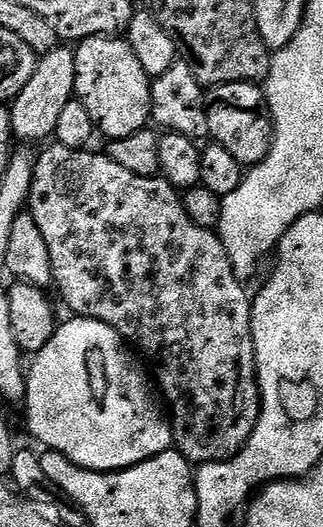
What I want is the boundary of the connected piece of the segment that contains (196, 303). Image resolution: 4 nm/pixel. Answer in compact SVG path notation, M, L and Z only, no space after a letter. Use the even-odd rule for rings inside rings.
M52 144L52 147L41 158L35 159L36 171L32 177L32 191L28 197L27 209L34 216L34 224L38 224L38 232L42 232L42 240L46 240L55 289L60 289L60 294L64 297L65 304L72 309L73 315L93 318L102 324L110 324L110 328L117 330L121 338L131 343L145 359L148 357L152 361L150 374L163 401L170 407L172 441L181 456L193 464L224 462L234 457L243 448L244 441L251 430L256 427L256 421L260 415L260 385L256 383L256 357L252 351L250 294L240 287L243 286L241 279L233 273L228 253L225 252L219 235L206 228L198 228L198 224L194 224L186 216L184 203L175 186L169 184L163 176L154 178L134 176L134 172L126 172L126 168L122 168L120 164L114 164L114 160L109 158L107 153L91 154L90 151L91 149L88 148L71 150L59 144Z

